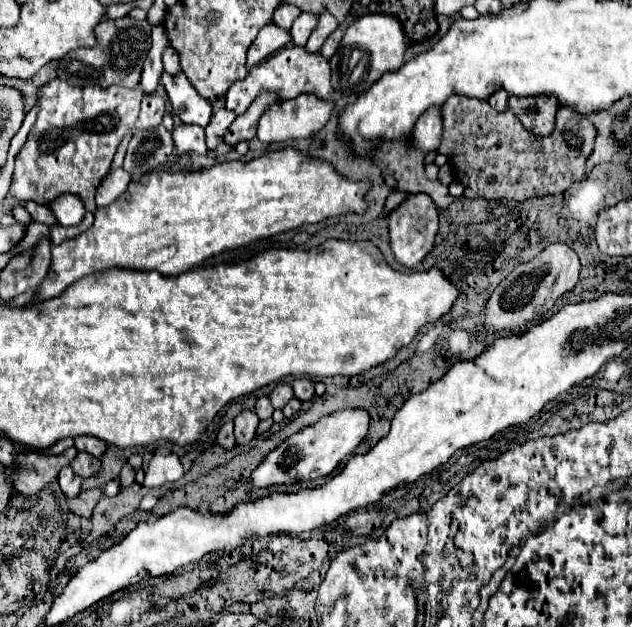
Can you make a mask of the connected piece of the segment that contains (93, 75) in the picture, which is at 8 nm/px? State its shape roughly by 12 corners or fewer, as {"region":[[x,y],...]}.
{"region":[[131,17],[95,27],[57,77],[73,85],[139,85],[151,27]]}

